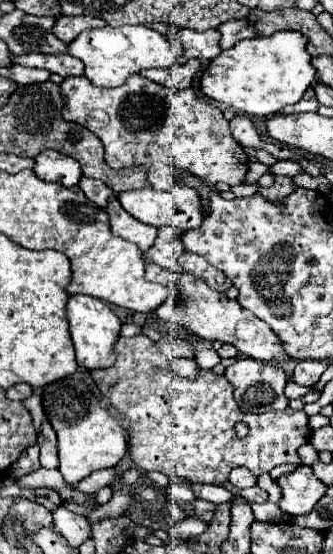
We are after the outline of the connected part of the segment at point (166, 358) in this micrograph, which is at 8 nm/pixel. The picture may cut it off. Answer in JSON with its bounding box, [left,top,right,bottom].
[91,333,311,503]

